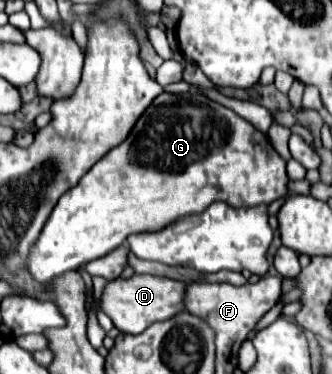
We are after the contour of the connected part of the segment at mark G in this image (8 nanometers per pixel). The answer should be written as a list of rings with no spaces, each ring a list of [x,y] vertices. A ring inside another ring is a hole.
[[[187,92],[187,94],[159,94],[153,104],[145,110],[145,114],[137,120],[135,128],[131,130],[129,138],[125,142],[121,142],[117,148],[113,148],[107,156],[103,156],[81,180],[77,186],[73,186],[71,190],[67,190],[57,206],[53,208],[37,244],[31,248],[31,254],[29,254],[29,260],[27,260],[27,270],[35,276],[37,282],[49,282],[53,276],[59,276],[63,272],[69,272],[69,270],[77,270],[79,266],[85,266],[87,262],[91,260],[97,260],[99,256],[105,256],[109,254],[111,250],[119,248],[127,236],[131,234],[141,234],[141,232],[159,232],[163,230],[165,226],[169,226],[171,222],[183,218],[183,216],[189,216],[189,214],[195,214],[195,212],[203,212],[211,202],[215,200],[221,200],[225,204],[229,204],[231,208],[245,208],[245,206],[259,206],[259,204],[271,204],[273,200],[279,200],[279,198],[285,198],[289,196],[289,190],[287,190],[287,172],[285,172],[285,166],[287,166],[287,160],[283,160],[279,156],[279,152],[271,146],[269,142],[269,136],[263,134],[261,130],[257,130],[249,120],[241,118],[239,114],[235,114],[231,108],[223,108],[215,102],[211,102],[209,98],[205,98],[203,94],[197,94],[197,92]]]

